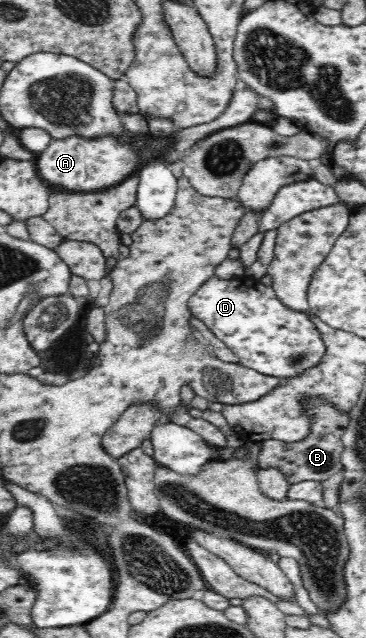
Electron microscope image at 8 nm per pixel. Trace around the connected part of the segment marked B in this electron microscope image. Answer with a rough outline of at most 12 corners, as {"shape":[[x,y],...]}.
{"shape":[[305,400],[303,441],[259,442],[258,468],[290,484],[327,480],[343,468],[349,415]]}

